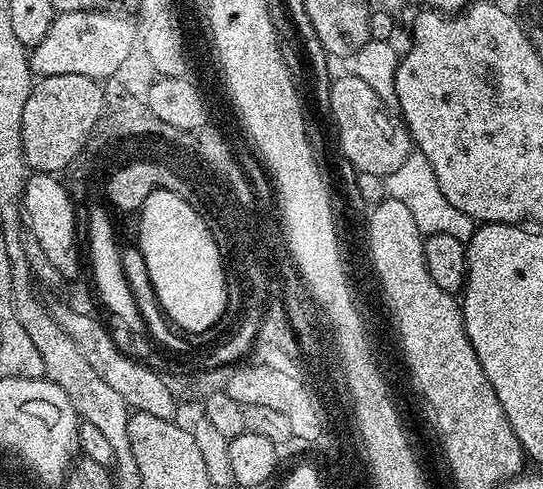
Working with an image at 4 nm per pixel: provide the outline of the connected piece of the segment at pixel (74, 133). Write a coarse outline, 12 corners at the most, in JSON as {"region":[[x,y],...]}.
{"region":[[88,75],[33,82],[22,146],[35,173],[78,159],[104,107]]}

